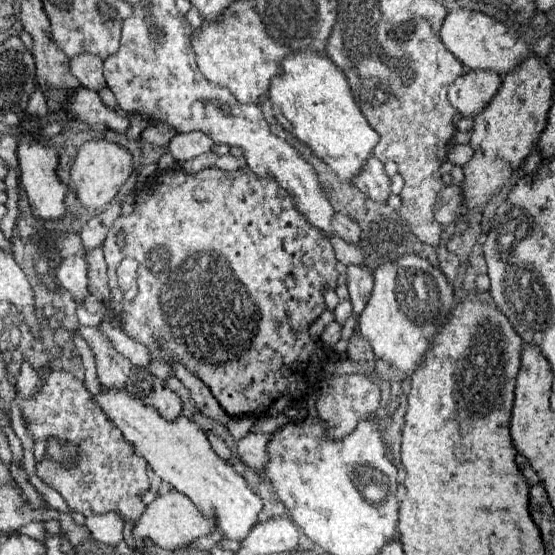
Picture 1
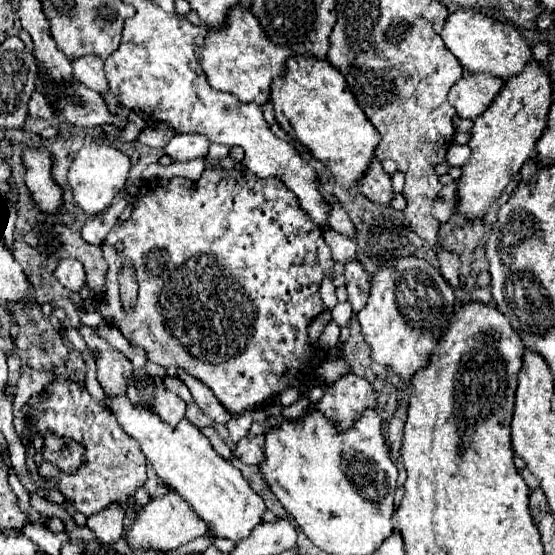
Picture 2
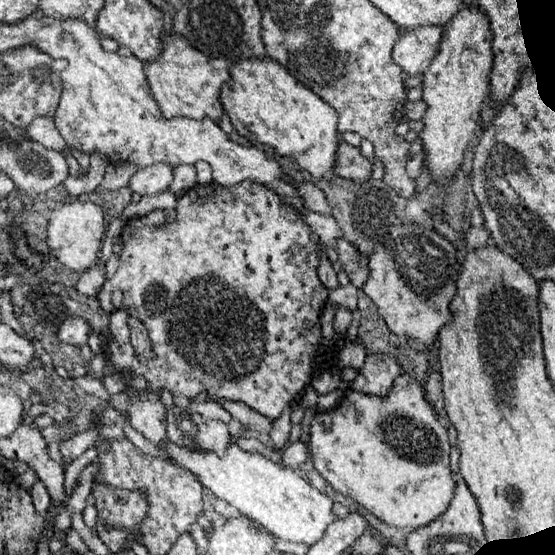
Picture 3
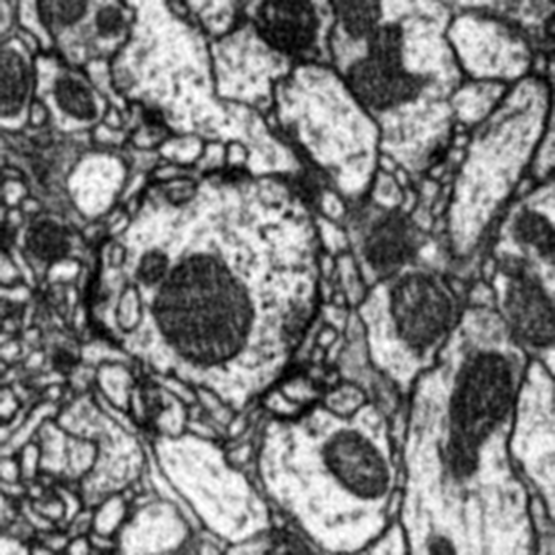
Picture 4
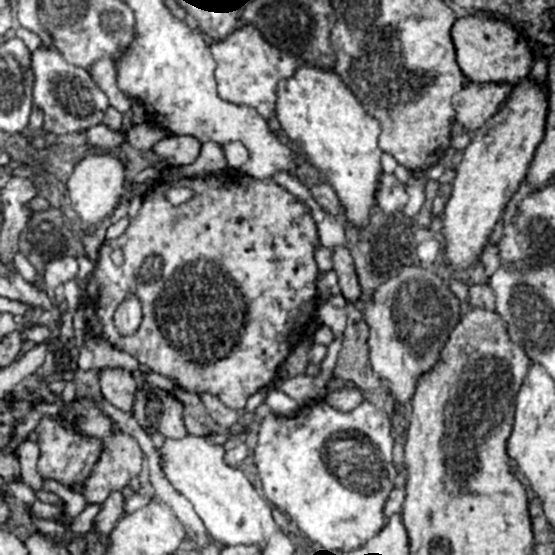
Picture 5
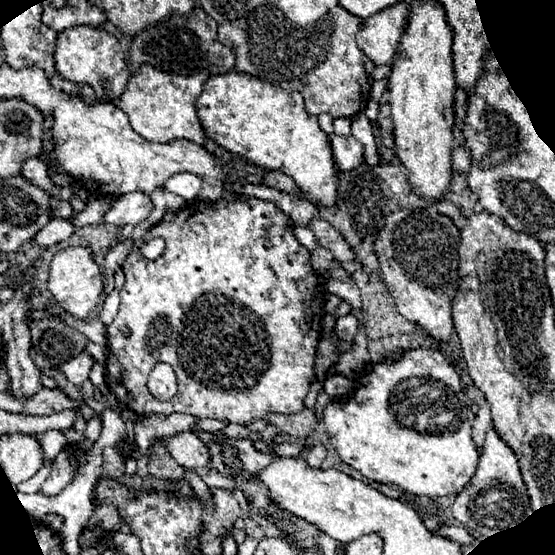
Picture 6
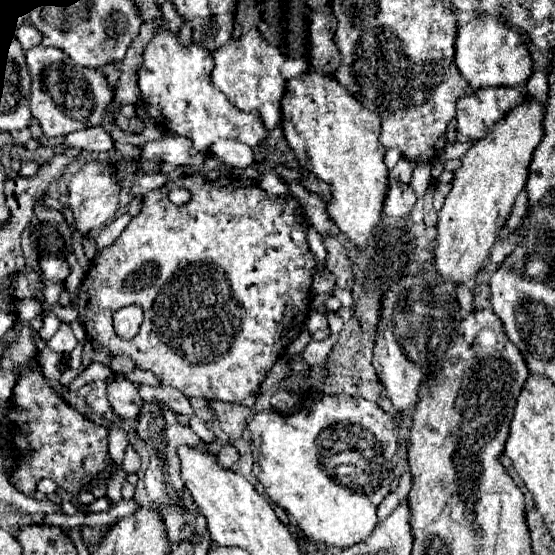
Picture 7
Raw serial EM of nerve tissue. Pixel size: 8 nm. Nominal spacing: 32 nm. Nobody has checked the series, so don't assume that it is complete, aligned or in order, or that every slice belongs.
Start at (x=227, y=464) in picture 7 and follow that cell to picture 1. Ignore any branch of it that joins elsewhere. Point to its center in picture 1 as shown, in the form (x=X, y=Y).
(x=252, y=451)

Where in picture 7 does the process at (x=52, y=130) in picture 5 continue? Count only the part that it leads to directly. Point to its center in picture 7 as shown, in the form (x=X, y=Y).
(x=64, y=99)

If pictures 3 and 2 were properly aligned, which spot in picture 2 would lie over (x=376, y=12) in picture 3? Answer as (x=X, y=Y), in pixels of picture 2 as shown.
(x=446, y=50)

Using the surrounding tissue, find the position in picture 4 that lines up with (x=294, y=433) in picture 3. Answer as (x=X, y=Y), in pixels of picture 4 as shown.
(x=250, y=431)

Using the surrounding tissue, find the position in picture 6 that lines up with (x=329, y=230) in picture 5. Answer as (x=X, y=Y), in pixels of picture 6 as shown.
(x=302, y=212)

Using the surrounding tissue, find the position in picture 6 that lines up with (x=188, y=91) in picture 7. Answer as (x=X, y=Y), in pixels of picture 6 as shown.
(x=114, y=151)

